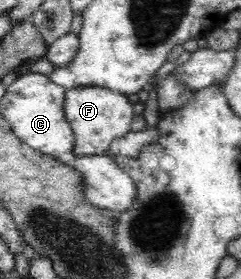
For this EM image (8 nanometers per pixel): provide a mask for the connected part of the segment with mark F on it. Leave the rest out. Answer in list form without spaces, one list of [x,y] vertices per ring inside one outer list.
[[[81,86],[81,88],[66,89],[64,113],[74,132],[74,156],[101,156],[110,149],[111,142],[131,131],[133,122],[133,104],[127,94],[113,92],[108,88],[98,86]]]

